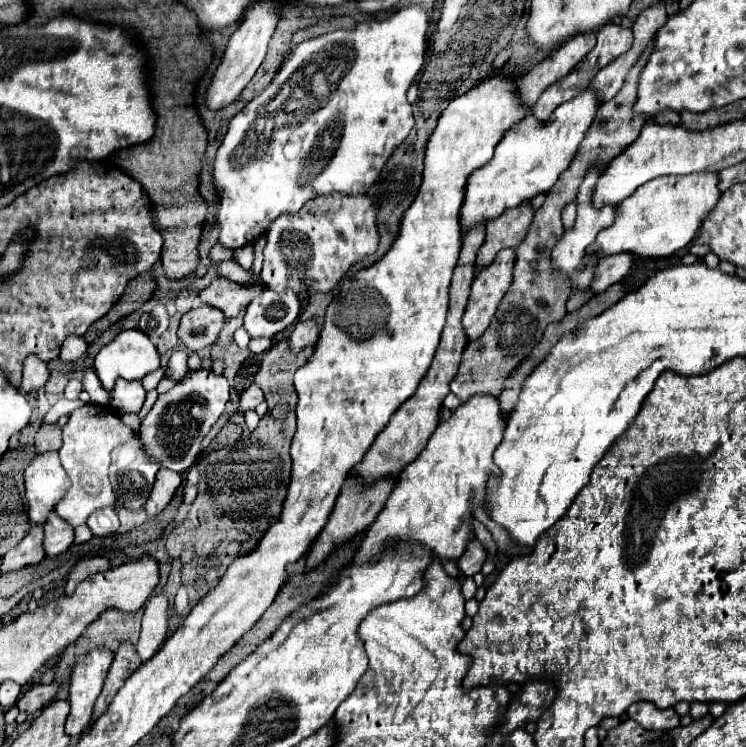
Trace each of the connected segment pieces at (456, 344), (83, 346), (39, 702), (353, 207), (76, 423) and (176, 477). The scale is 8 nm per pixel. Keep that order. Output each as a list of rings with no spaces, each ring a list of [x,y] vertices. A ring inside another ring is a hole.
[[[485,223],[471,225],[463,237],[463,247],[461,247],[455,275],[451,281],[451,289],[449,289],[451,301],[449,301],[447,323],[443,327],[443,335],[441,335],[437,351],[435,351],[435,359],[433,359],[427,375],[423,377],[423,383],[419,383],[415,395],[411,395],[411,399],[407,399],[407,403],[403,403],[403,407],[399,407],[399,411],[395,411],[395,415],[391,417],[387,427],[375,437],[375,443],[369,447],[363,461],[357,467],[353,467],[353,471],[355,473],[359,471],[359,475],[367,481],[371,481],[371,479],[375,481],[379,477],[397,477],[403,471],[403,467],[409,465],[419,455],[419,451],[423,451],[423,447],[427,445],[427,439],[431,437],[431,433],[435,431],[435,427],[439,423],[439,407],[441,407],[445,395],[449,393],[449,383],[457,375],[459,359],[463,355],[463,347],[467,345],[467,335],[463,331],[461,319],[463,319],[463,311],[469,301],[471,283],[475,279],[477,251],[483,245],[483,241],[485,241]]]
[[[71,335],[63,341],[63,347],[59,351],[59,361],[61,363],[71,363],[71,361],[77,361],[83,353],[87,351],[87,343],[83,337],[77,337],[77,335]]]
[[[53,681],[53,683],[49,683],[49,685],[37,685],[37,687],[29,689],[29,691],[17,701],[17,707],[19,707],[19,711],[35,713],[35,711],[43,709],[45,705],[49,705],[51,701],[55,701],[55,695],[57,695],[59,689],[61,689],[61,683],[59,683],[59,681]]]
[[[321,195],[321,197],[311,199],[311,203],[305,203],[301,207],[301,211],[297,211],[295,215],[279,215],[269,225],[269,229],[267,229],[267,245],[263,249],[265,261],[263,261],[263,269],[261,269],[261,279],[263,279],[263,283],[267,287],[271,287],[275,291],[285,291],[287,287],[291,287],[297,293],[303,291],[303,289],[317,289],[317,291],[323,291],[325,293],[325,291],[331,291],[337,285],[337,281],[349,271],[349,267],[353,263],[357,263],[359,259],[363,259],[369,253],[373,253],[377,249],[377,241],[379,241],[379,235],[377,235],[377,227],[375,227],[375,201],[371,197],[367,197],[367,195]]]
[[[85,403],[83,407],[71,413],[69,421],[63,427],[63,447],[59,449],[59,459],[71,479],[71,487],[55,507],[59,517],[63,517],[73,527],[79,527],[99,507],[105,505],[121,507],[109,483],[109,465],[111,465],[111,451],[117,445],[131,439],[131,435],[135,433],[121,421],[119,415],[115,415],[109,409],[101,409],[93,403]]]
[[[159,469],[159,475],[155,479],[155,487],[145,503],[145,511],[149,517],[159,515],[167,503],[171,501],[171,497],[175,495],[177,487],[181,485],[181,473],[169,471],[169,469]]]

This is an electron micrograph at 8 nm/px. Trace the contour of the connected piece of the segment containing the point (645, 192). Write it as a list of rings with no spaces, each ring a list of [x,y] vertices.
[[[693,173],[657,177],[641,185],[617,207],[615,223],[599,231],[595,251],[599,257],[629,251],[637,257],[669,257],[687,247],[695,237],[699,225],[711,215],[721,197],[719,173]]]

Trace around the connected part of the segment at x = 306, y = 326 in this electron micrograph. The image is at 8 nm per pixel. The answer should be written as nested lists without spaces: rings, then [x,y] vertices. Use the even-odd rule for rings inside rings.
[[[299,321],[289,337],[289,349],[291,353],[299,353],[307,347],[313,347],[319,337],[319,327],[313,321]]]

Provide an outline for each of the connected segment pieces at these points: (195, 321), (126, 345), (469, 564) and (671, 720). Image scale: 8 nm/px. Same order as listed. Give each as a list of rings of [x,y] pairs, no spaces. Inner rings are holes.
[[[201,305],[181,317],[177,335],[179,341],[187,347],[187,351],[197,353],[201,349],[211,347],[217,341],[223,323],[225,323],[225,315],[217,307]]]
[[[137,329],[121,331],[95,355],[95,373],[111,393],[117,377],[141,379],[159,367],[159,355],[151,339]]]
[[[473,537],[471,543],[467,543],[465,553],[463,553],[461,559],[457,561],[457,567],[459,567],[467,577],[471,577],[473,573],[477,573],[477,571],[481,569],[483,561],[485,561],[485,549],[483,549],[481,541],[479,541],[477,537]]]
[[[639,701],[633,703],[627,709],[627,715],[631,719],[635,719],[643,729],[651,729],[651,731],[659,731],[659,729],[673,729],[679,725],[679,715],[675,713],[673,707],[667,709],[659,709],[649,701]]]

